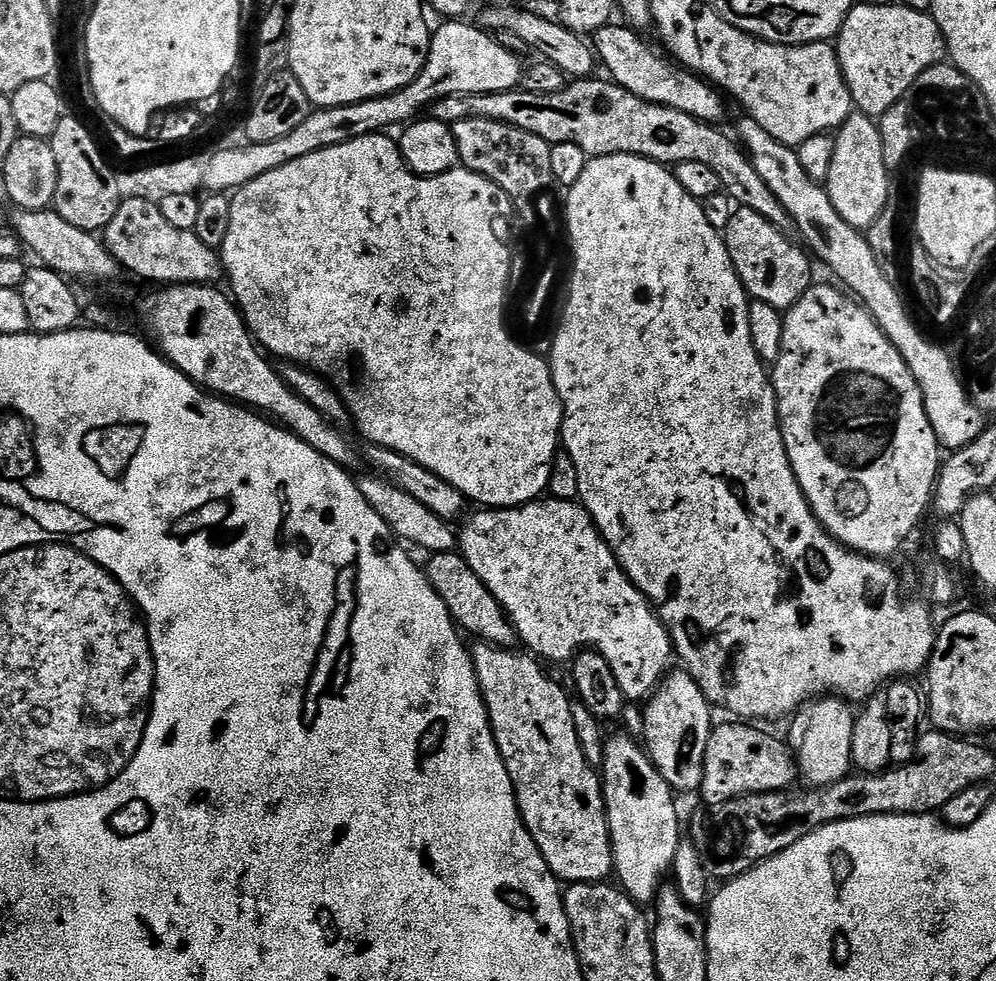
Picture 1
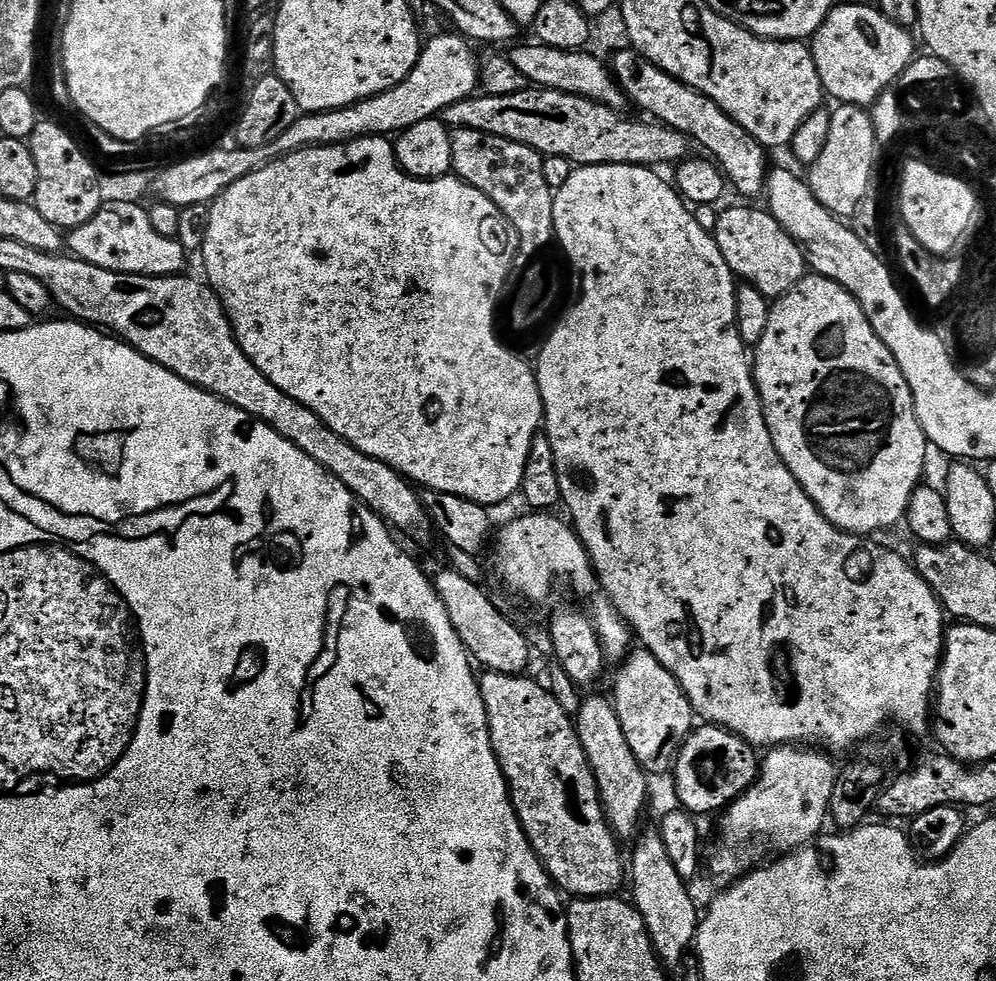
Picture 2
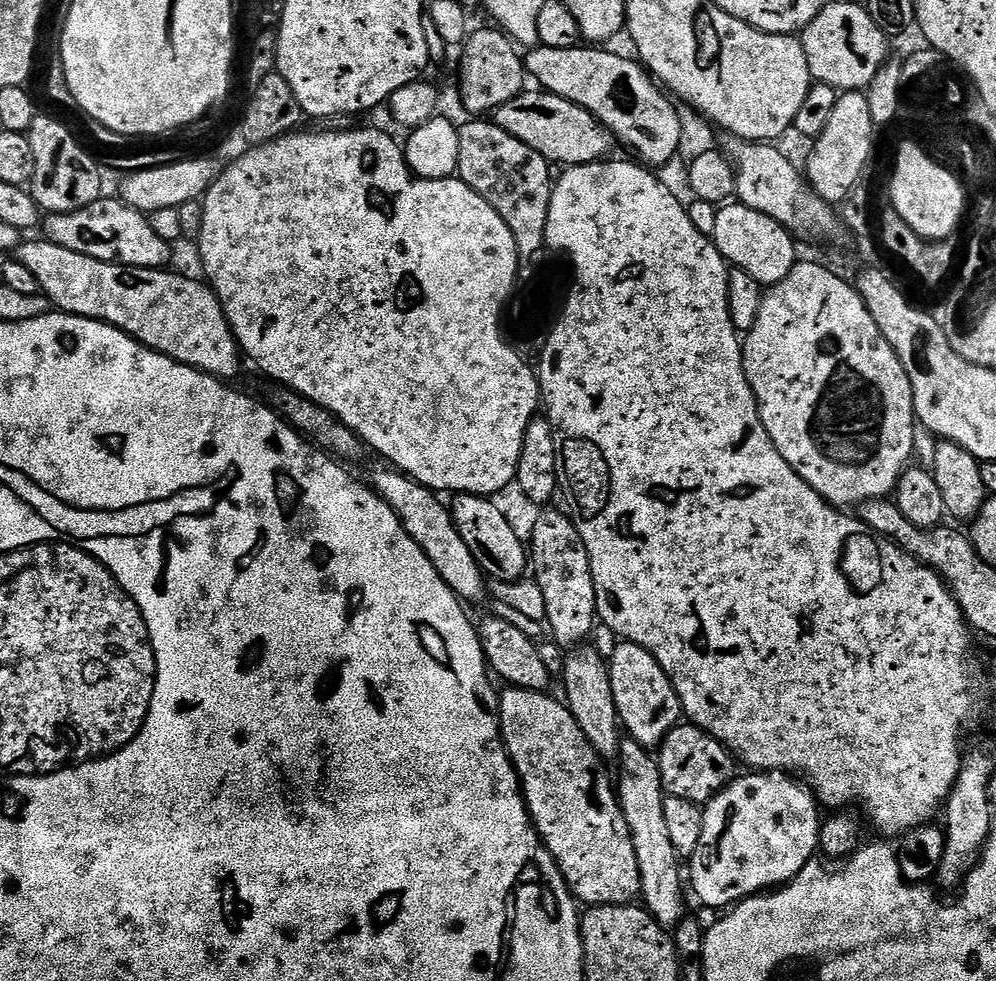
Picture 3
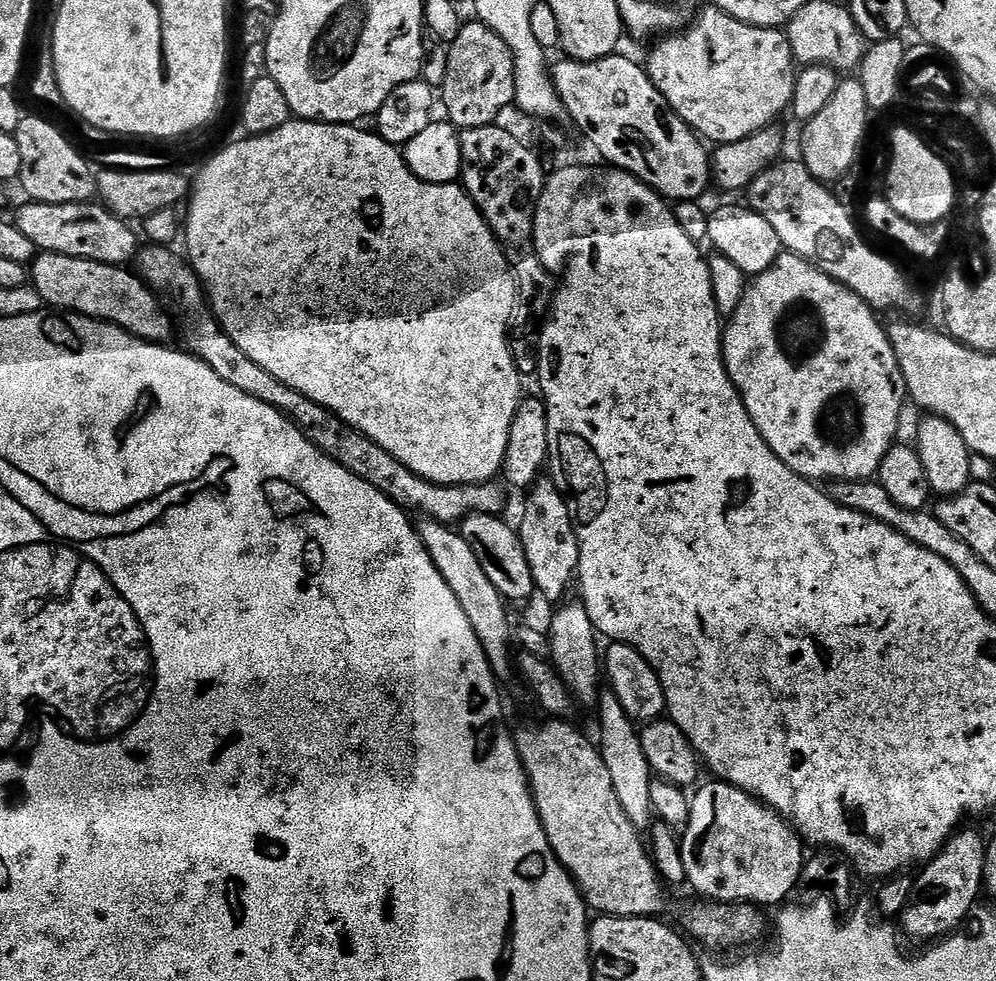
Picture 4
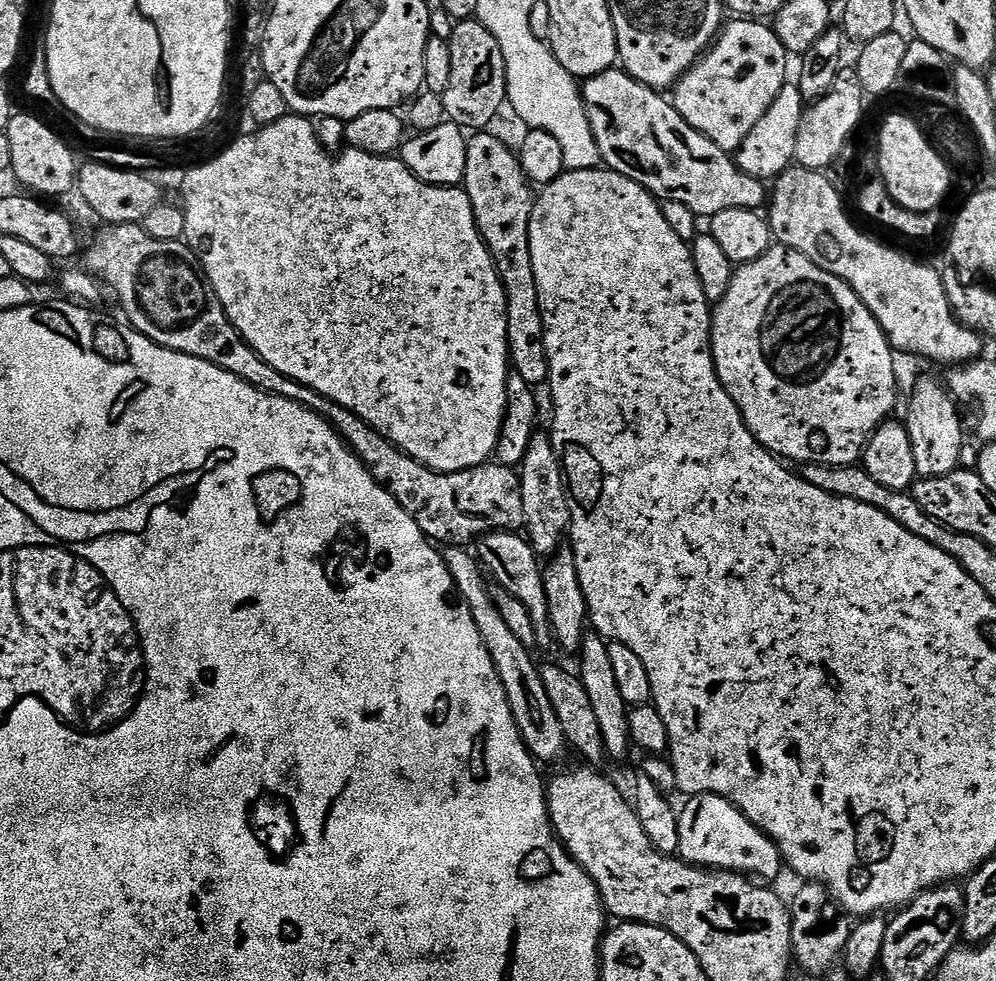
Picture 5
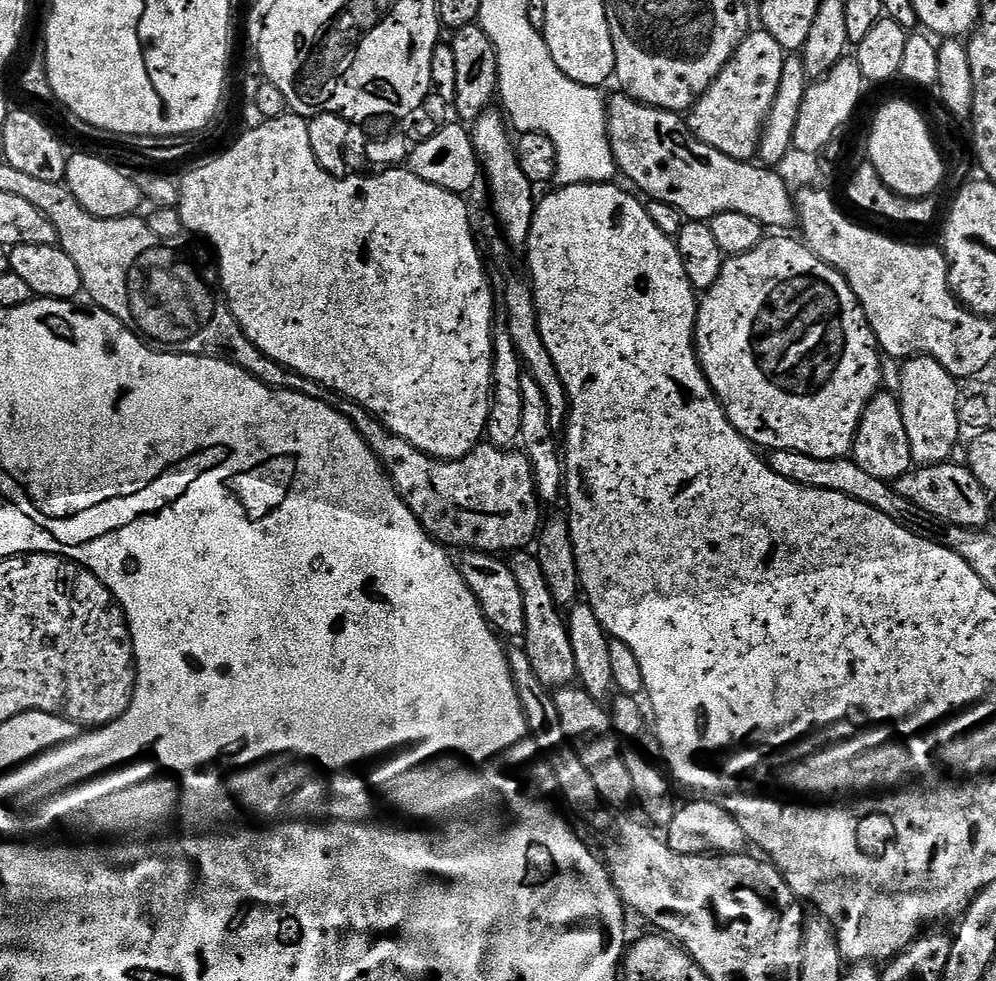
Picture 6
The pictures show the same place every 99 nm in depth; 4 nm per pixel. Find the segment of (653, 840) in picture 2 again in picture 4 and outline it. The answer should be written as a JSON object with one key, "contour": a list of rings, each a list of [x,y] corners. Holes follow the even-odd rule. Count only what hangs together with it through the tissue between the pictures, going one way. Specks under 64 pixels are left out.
{"contour":[[[611,690],[600,693],[598,709],[600,708],[600,740],[598,747],[602,754],[602,762],[606,762],[606,770],[610,770],[610,782],[614,782],[614,794],[618,794],[618,802],[630,818],[637,830],[651,829],[654,823],[654,811],[651,804],[650,788],[654,773],[650,762],[646,762],[646,754],[642,750],[642,742],[637,721],[632,720],[618,702]]]}

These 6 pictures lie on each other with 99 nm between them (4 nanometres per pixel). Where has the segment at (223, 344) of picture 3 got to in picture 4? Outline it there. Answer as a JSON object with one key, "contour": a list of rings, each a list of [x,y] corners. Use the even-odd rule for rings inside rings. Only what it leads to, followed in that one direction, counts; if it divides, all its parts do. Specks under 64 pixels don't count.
{"contour":[[[40,252],[30,264],[30,280],[49,309],[76,312],[79,316],[89,316],[91,320],[117,324],[124,331],[149,342],[167,341],[172,324],[164,313],[165,305],[135,271],[128,270],[124,266],[86,258]]]}

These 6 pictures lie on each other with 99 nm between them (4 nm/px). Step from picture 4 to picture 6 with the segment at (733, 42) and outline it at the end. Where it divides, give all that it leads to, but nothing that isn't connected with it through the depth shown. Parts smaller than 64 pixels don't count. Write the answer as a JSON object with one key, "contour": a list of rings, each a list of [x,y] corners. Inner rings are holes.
{"contour":[[[749,31],[726,62],[724,69],[687,113],[688,131],[706,146],[716,148],[730,158],[751,161],[760,144],[764,119],[778,94],[778,82],[782,82],[785,55],[784,48],[774,42],[769,32]]]}

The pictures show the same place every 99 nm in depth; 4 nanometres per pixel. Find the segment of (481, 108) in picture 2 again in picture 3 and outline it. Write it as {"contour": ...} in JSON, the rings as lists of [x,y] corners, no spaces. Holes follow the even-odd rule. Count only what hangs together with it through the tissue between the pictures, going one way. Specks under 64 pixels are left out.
{"contour":[[[525,90],[496,109],[494,122],[506,134],[518,138],[518,142],[526,142],[530,150],[538,150],[553,165],[595,164],[611,153],[608,151],[614,148],[612,135],[582,106],[547,90],[535,91]]]}

